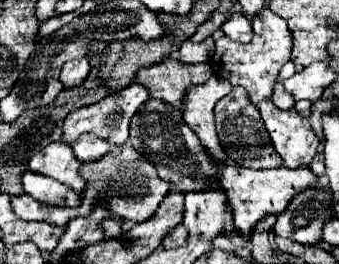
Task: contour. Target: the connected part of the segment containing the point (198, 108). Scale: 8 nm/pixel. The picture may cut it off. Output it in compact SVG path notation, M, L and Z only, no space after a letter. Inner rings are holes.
M211 76L205 84L191 88L191 92L187 92L187 100L185 100L183 120L197 134L199 142L203 144L203 148L215 162L225 162L227 156L217 138L213 106L217 104L217 100L221 100L229 92L231 92L231 84L225 78Z

